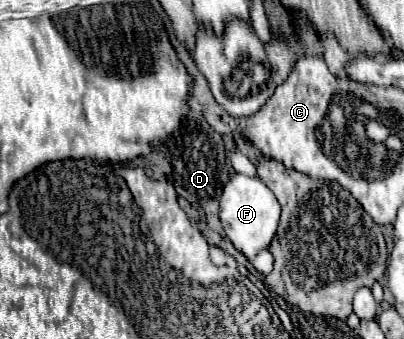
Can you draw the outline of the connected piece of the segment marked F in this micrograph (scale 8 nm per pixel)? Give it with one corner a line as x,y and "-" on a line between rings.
236,173
224,187
220,199
220,221
224,225
226,237
234,243
234,247
242,255
246,255
252,261
252,257
256,257
258,251
270,247
272,237
276,235
278,221
280,221
280,203
260,179
252,179

